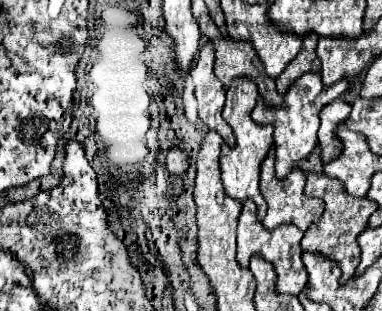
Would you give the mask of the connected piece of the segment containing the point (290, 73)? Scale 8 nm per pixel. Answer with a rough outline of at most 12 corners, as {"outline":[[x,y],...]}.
{"outline":[[305,36],[299,54],[277,76],[287,92],[295,78],[321,68],[315,52],[319,36]]}

